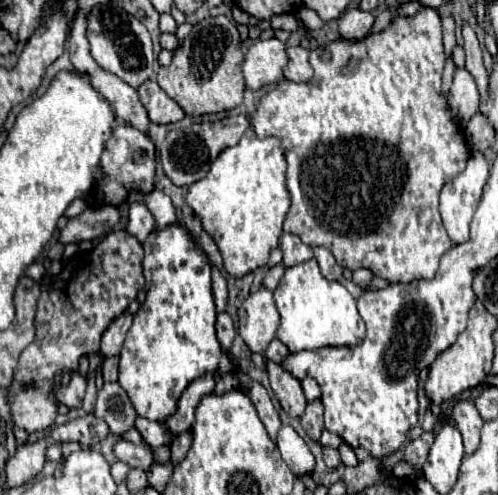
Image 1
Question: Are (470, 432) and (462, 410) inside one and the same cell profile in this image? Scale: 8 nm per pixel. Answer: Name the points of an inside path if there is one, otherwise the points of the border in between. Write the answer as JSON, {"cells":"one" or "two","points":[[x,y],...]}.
{"cells":"one","points":[[471,416]]}

